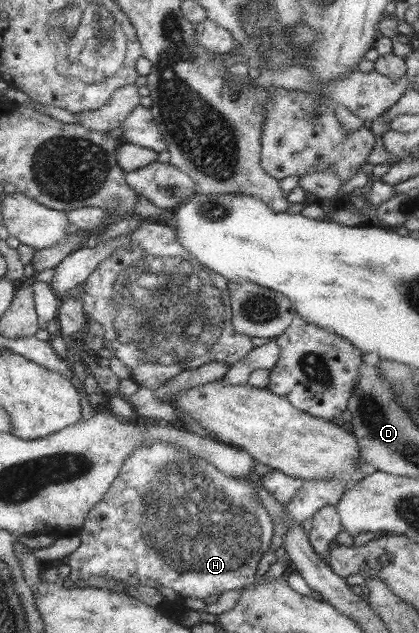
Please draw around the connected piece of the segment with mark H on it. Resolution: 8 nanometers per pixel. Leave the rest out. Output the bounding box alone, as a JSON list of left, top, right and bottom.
[67,441,271,599]

